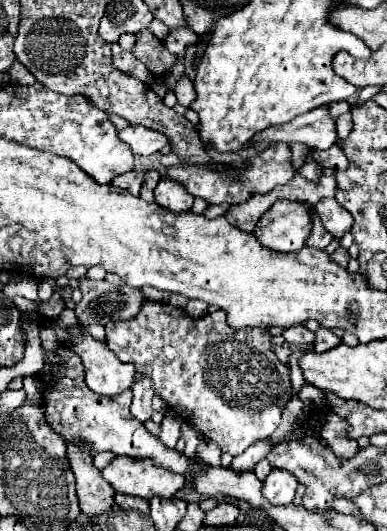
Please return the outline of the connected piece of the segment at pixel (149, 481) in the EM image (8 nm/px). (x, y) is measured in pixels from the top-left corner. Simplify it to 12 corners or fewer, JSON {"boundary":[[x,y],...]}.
{"boundary":[[116,456],[102,476],[116,492],[172,498],[184,476]]}

